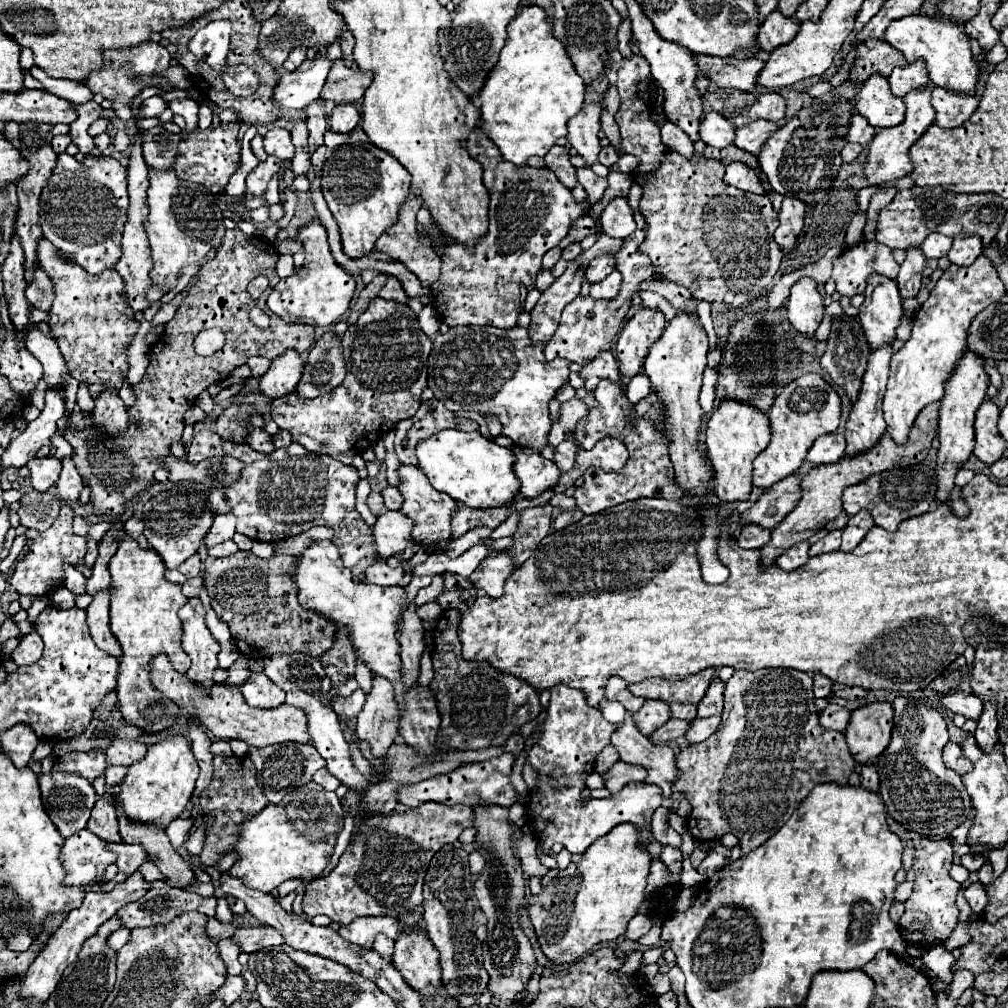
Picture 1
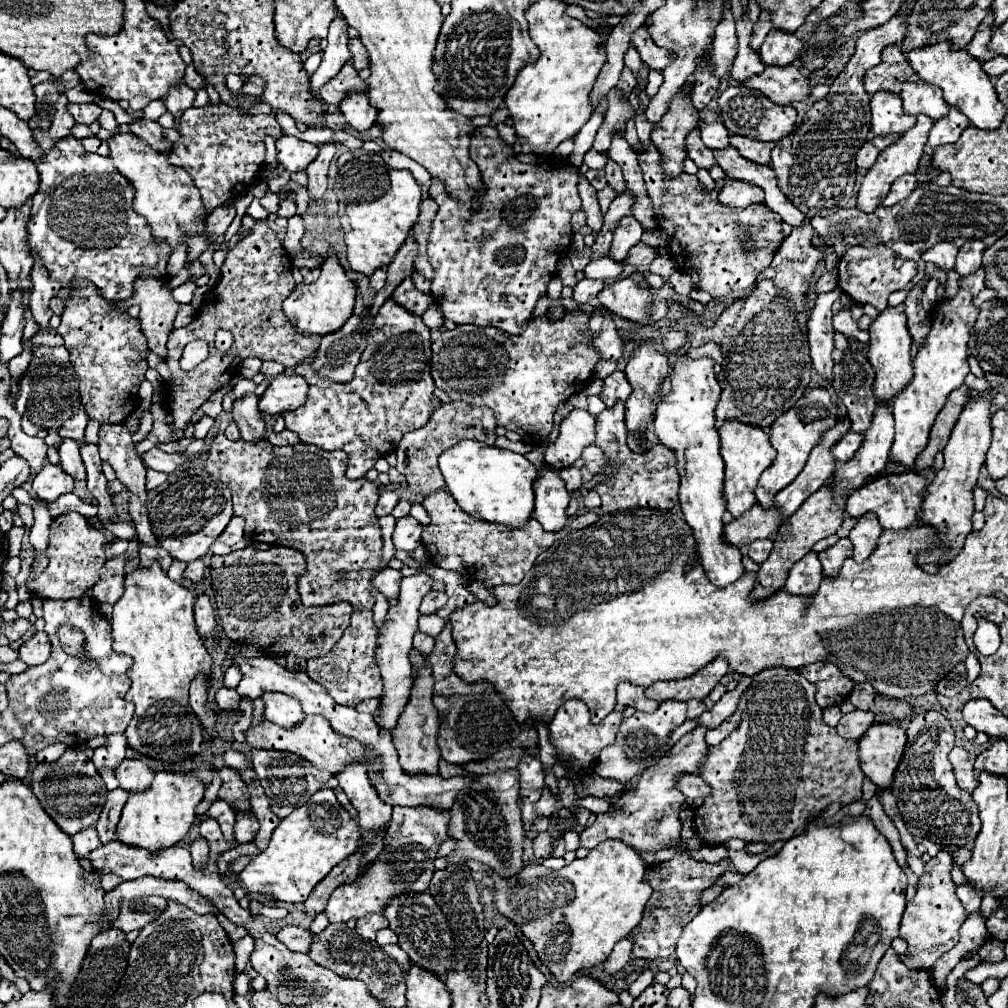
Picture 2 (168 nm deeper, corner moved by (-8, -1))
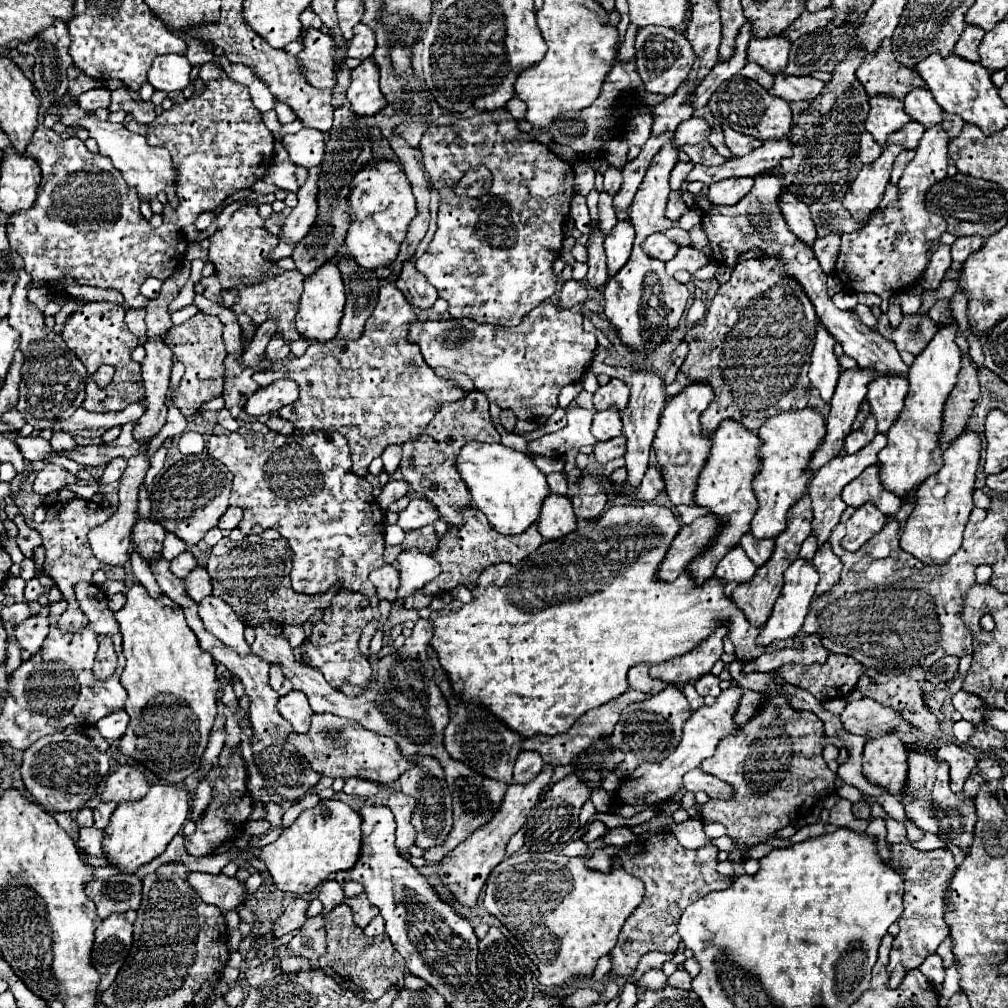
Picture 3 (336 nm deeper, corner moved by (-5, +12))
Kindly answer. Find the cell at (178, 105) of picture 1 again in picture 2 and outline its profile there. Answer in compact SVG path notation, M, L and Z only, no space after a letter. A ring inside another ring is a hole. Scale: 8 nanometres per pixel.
M179 83L177 87L173 87L169 91L169 95L165 97L165 105L167 105L167 111L177 115L177 113L183 113L185 109L193 107L193 101L195 101L195 91L191 87L187 87L185 83Z

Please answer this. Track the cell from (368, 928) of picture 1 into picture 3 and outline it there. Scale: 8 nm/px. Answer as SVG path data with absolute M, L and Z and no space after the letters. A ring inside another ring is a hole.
M362 892L362 894L356 894L354 898L344 898L346 900L346 904L350 906L350 910L352 910L352 914L354 914L354 922L356 922L356 926L360 926L360 928L364 928L374 916L378 916L380 914L380 910L366 898L366 894Z

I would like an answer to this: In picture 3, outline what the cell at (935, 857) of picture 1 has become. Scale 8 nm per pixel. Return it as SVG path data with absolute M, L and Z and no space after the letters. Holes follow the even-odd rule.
M892 844L890 846L890 860L886 862L892 870L896 870L904 878L904 910L898 918L900 932L894 938L894 946L890 950L890 962L888 962L888 987L896 989L900 986L902 978L908 970L918 968L926 956L934 954L936 948L948 938L950 928L944 922L946 904L950 898L946 898L946 886L950 878L954 876L956 862L950 850L938 848L934 852L920 852L904 844Z

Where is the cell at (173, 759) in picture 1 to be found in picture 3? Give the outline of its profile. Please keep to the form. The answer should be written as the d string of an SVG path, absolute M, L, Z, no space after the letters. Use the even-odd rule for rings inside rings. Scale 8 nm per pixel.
M154 784L138 802L122 802L104 830L102 850L108 864L116 866L122 874L134 874L140 866L158 858L188 820L188 802L186 790L168 784Z

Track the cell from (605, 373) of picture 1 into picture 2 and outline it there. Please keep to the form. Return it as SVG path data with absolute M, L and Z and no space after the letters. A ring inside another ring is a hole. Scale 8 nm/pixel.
M613 371L611 375L607 375L605 379L603 379L603 391L601 391L601 401L607 405L607 407L611 407L617 399L621 399L621 401L625 401L629 395L631 395L631 385L629 385L629 381L625 379L625 373L623 371Z

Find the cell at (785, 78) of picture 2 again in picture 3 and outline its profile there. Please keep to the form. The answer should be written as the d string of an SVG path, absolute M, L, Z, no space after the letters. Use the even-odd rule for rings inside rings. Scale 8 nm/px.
M782 72L774 76L776 82L770 90L770 94L784 98L786 102L796 102L796 100L806 100L812 102L820 90L824 88L824 82L812 78L812 76L784 76Z

